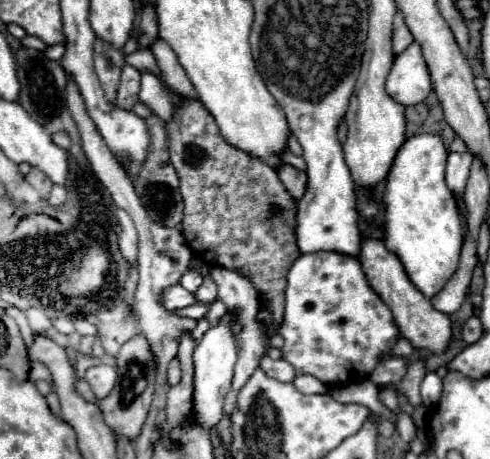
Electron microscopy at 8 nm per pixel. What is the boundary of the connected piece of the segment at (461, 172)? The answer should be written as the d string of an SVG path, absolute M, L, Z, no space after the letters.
M465 151L465 153L449 153L447 171L445 171L447 186L458 196L464 193L470 174L471 157L473 157L473 153L469 153L469 151Z

